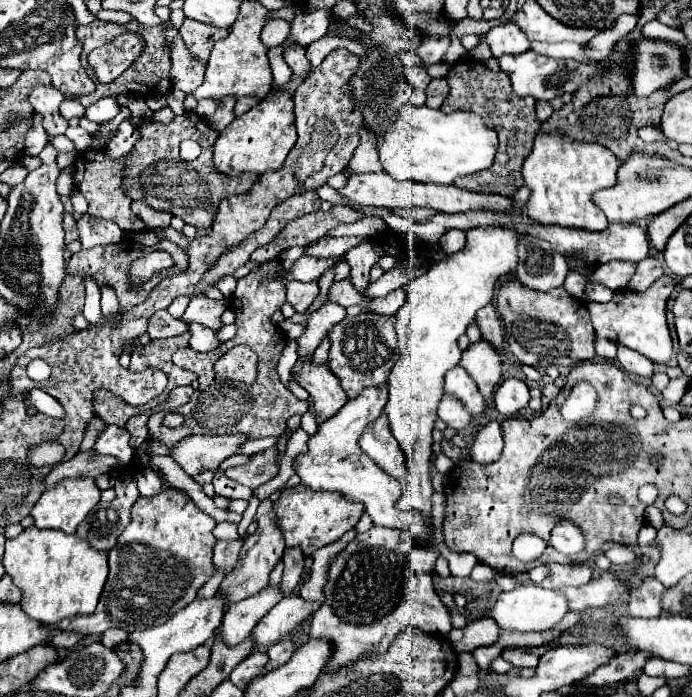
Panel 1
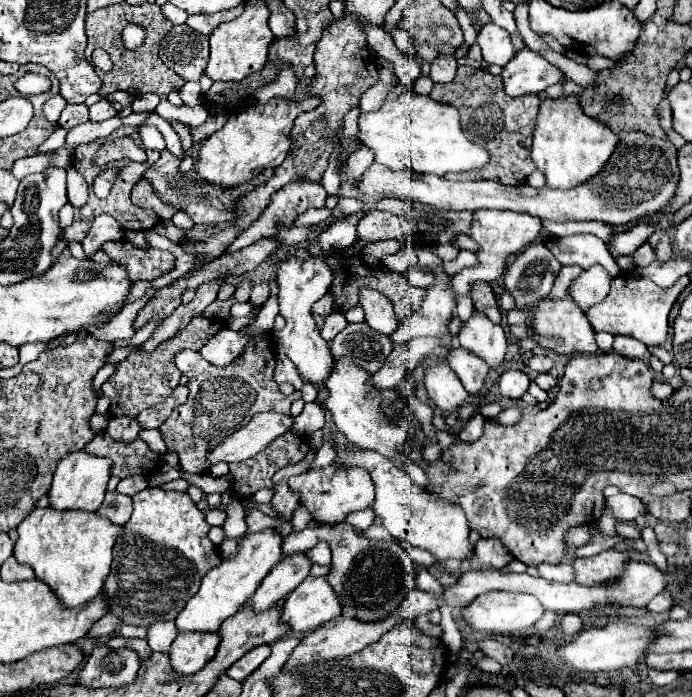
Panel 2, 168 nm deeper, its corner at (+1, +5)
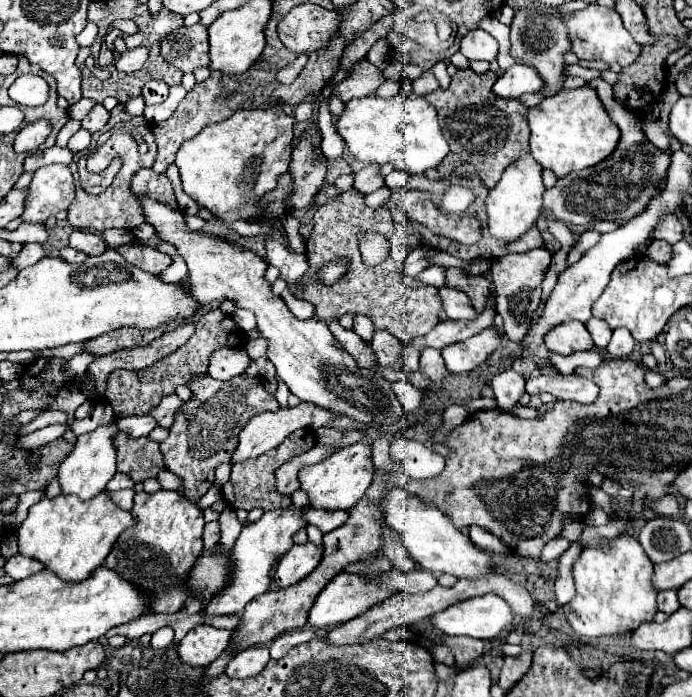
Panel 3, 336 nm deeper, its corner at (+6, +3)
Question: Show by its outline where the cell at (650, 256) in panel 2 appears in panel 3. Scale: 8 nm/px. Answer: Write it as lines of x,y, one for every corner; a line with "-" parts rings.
653,240
647,246
647,250
643,252
643,256
657,262
657,264
665,264
665,262
671,260
671,246
667,242
663,242
663,240

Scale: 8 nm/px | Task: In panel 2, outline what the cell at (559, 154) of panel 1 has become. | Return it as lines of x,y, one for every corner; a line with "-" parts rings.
560,96
546,98
540,104
530,156
536,168
546,174
546,186
568,190
600,172
600,168
614,152
616,144
618,136
606,124
600,124
598,120
586,116
580,108
578,96

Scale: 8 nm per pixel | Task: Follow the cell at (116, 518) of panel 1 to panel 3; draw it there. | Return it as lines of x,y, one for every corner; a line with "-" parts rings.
117,490
117,492
107,492
109,494
109,498
111,498
111,502
115,502
121,510
131,510
131,506
133,506
133,496
135,496
135,492
133,490

